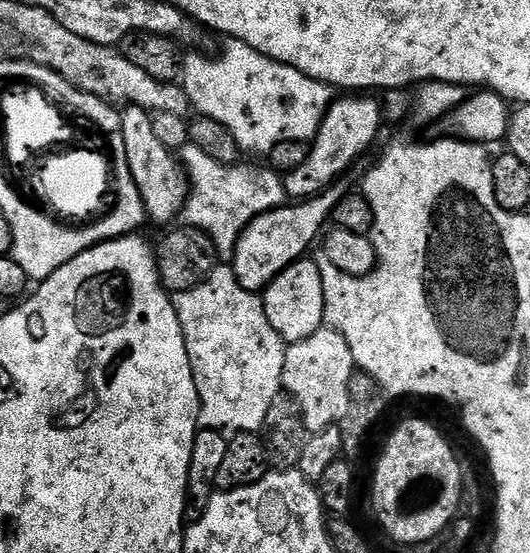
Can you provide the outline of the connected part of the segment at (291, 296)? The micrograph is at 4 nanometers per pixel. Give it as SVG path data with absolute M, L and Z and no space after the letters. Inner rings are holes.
M302 257L292 263L263 292L263 302L267 321L271 321L271 329L279 333L286 344L298 343L311 333L322 327L327 319L327 279L319 273L316 262L312 258Z

